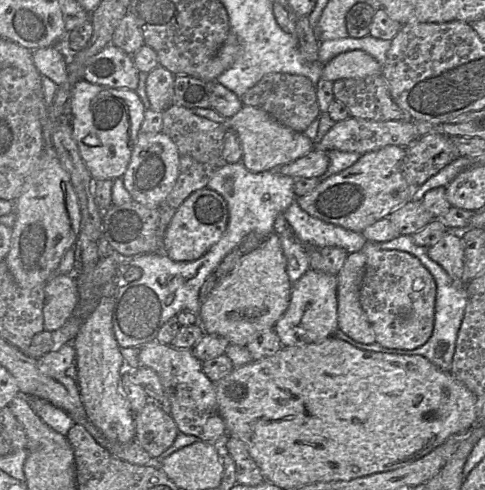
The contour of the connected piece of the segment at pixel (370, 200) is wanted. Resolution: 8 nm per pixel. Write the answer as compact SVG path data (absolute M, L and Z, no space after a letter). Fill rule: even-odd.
M395 145L368 152L344 171L321 178L311 193L297 199L298 203L313 217L361 233L412 199L416 188L410 186L402 174L405 155L405 147Z

